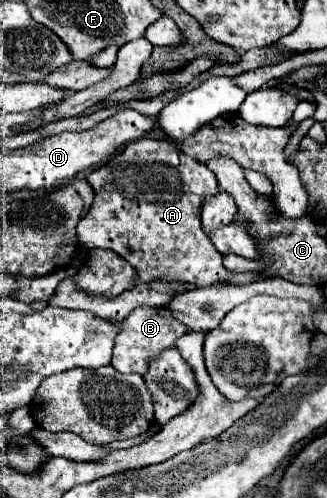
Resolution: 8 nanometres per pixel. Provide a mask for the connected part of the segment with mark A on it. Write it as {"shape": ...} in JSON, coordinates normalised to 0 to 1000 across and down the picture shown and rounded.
{"shape":[[[428,277],[385,289],[379,305],[269,349],[287,382],[287,410],[239,450],[239,482],[263,498],[324,498],[355,506],[416,542],[416,570],[471,562],[538,562],[593,574],[667,566],[758,570],[789,566],[789,550],[709,550],[679,530],[679,510],[654,498],[612,450],[612,422],[630,394],[667,390],[654,349],[575,313],[557,313],[520,285]]]}

